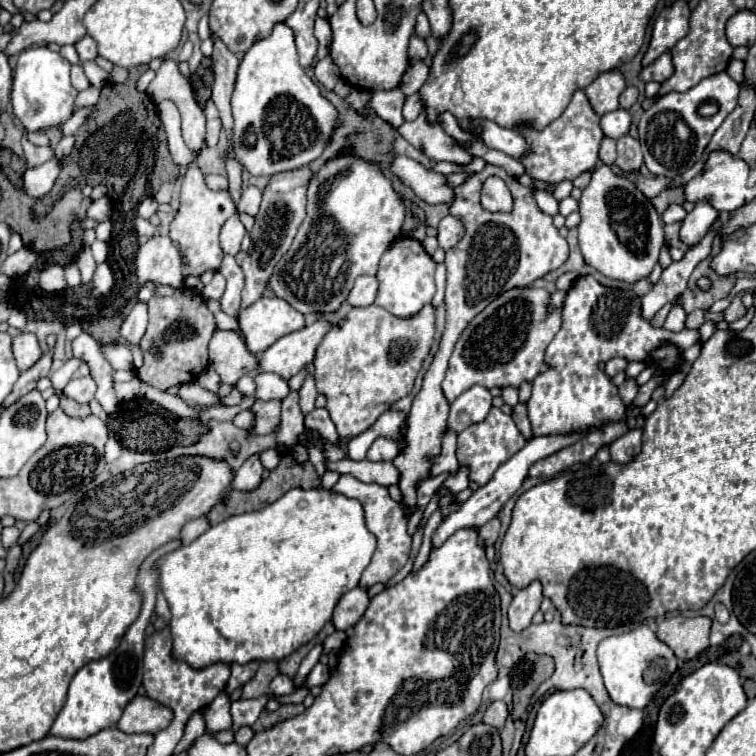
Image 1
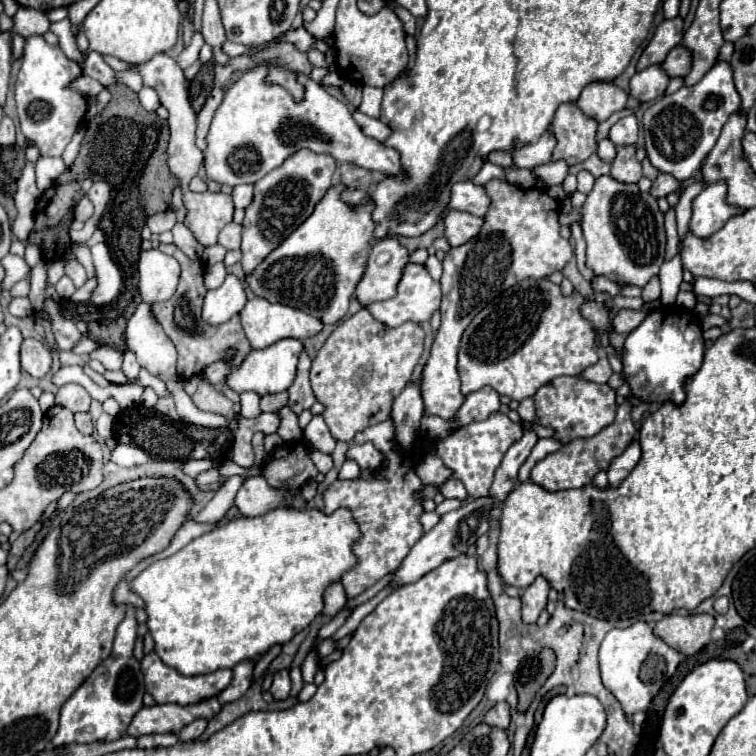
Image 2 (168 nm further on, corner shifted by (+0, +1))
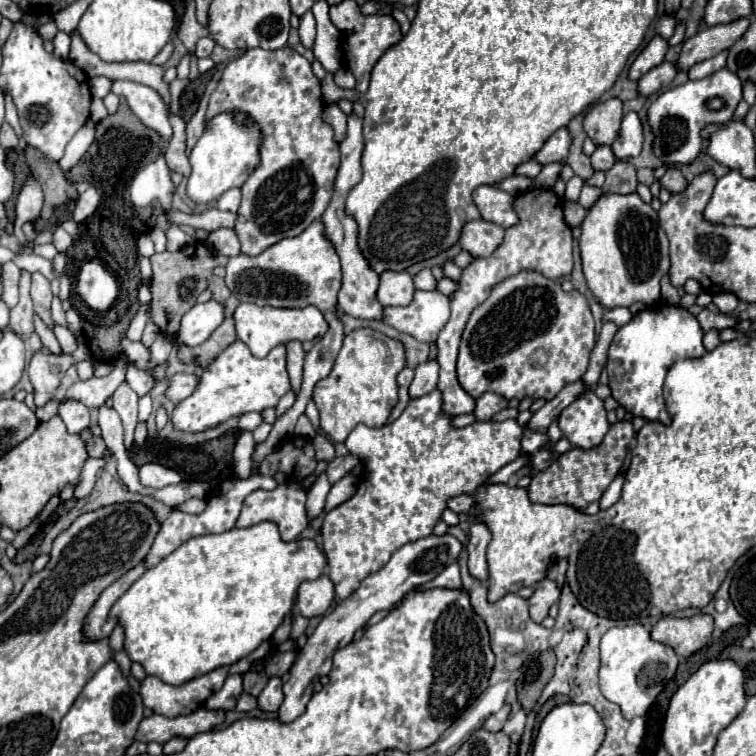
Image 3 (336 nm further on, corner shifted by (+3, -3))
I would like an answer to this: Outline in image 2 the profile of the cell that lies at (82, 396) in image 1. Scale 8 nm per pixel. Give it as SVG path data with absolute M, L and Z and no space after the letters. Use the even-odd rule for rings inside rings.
M65 384L55 394L55 404L69 408L71 412L87 412L89 404L91 404L91 396L79 384Z

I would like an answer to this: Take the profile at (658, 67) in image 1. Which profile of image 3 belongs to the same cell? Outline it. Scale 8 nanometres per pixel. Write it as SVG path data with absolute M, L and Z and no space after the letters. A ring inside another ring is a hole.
M748 20L702 28L696 36L684 42L676 68L682 72L688 72L696 62L716 56L718 52L730 48L744 34L746 28L748 28Z

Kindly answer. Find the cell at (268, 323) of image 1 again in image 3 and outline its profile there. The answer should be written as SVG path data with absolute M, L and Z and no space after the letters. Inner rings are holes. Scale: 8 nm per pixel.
M240 304L234 312L234 320L238 340L242 340L256 358L264 358L278 344L288 344L292 340L298 342L320 340L328 330L328 322L316 306L296 310L296 308L272 308L272 306L260 308L256 304Z

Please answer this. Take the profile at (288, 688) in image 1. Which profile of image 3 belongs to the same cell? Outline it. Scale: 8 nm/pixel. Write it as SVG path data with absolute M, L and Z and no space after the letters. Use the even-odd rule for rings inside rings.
M270 678L266 688L258 696L258 708L264 712L276 712L280 704L284 702L284 692L282 692L282 680L280 678Z

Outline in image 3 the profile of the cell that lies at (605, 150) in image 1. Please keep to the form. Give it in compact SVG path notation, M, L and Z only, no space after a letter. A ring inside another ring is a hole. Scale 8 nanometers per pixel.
M598 146L596 152L592 154L592 168L594 170L604 170L606 172L614 166L614 162L616 162L616 156L614 156L610 146Z

